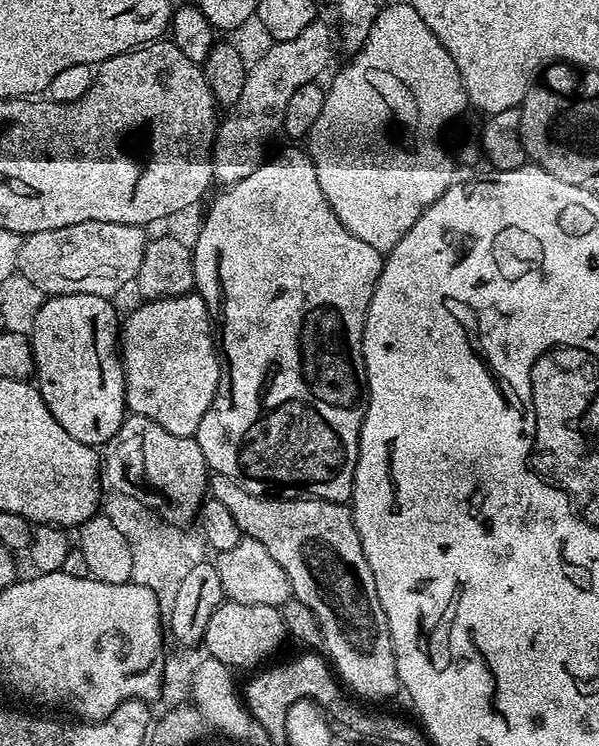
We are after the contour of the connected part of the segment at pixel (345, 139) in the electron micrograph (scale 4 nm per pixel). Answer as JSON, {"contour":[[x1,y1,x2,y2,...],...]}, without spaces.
{"contour":[[410,2,385,3,370,26,366,42,349,60,352,61,333,78,332,85,327,85,322,114,318,114,318,122,314,122,306,137,306,152,316,165,318,186,322,186,322,194,326,194,326,202,330,202,338,222,354,238,362,238,374,250,387,254,451,186,454,160,440,149,439,136,455,116,469,107,468,95,446,46,434,38,430,26,422,22]]}

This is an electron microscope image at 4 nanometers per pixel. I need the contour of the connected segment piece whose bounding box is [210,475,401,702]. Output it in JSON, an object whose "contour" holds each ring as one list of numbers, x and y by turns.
{"contour":[[218,475,211,477,210,496,222,502,222,506,234,514,241,533,247,539,262,542,262,546,270,550,270,558,274,558,274,562,286,570,293,597,306,602,306,606,314,610,314,618,318,618,322,648,337,677,364,702,388,700,395,692,399,693,401,686,396,673,396,655,390,626,374,586,374,574,366,562,366,554,358,538,356,523,352,521,351,507,348,504,331,504,328,500,286,500,275,496,259,496,238,482]]}

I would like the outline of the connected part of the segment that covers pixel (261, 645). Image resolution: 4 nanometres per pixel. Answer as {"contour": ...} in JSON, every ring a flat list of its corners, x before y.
{"contour":[[228,600,214,610,210,618,210,626,206,626,206,634,202,648,211,659,227,664,233,670,252,668,263,665,286,641,284,631,284,613,274,606,242,606,242,602]]}

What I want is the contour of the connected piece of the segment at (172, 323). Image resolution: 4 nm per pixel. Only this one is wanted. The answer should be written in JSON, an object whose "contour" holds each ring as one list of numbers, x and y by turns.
{"contour":[[197,294,150,300,141,305,122,324,127,411,158,422,170,434,195,437,202,416,214,401,220,378,222,360,214,339,214,320]]}

